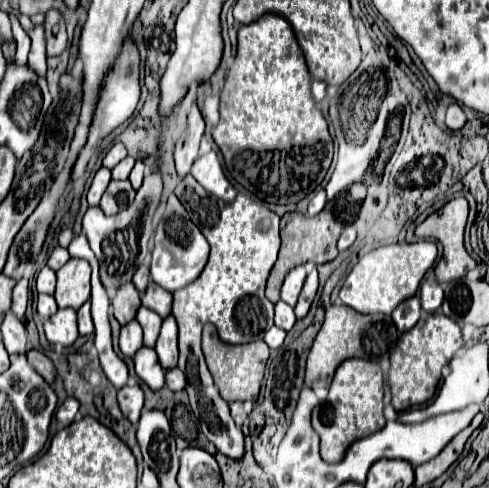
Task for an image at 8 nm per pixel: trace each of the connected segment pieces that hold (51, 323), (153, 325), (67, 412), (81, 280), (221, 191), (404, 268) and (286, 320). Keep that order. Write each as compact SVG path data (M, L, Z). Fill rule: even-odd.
M58 310L52 318L44 322L44 332L48 342L60 346L72 346L78 338L76 312L74 310Z
M142 306L142 308L138 310L138 314L136 314L136 320L140 322L140 326L142 326L142 330L144 330L144 346L154 348L154 346L156 346L156 338L158 338L158 334L160 334L162 318L160 318L156 312L152 312L152 310L148 310L148 308Z
M66 398L64 404L56 410L56 420L62 426L70 426L76 418L76 412L78 412L78 400L76 398Z
M72 258L56 272L58 284L54 298L58 308L78 310L84 302L90 300L90 272L90 264L80 258Z
M208 152L204 156L200 156L194 166L192 166L192 172L190 172L210 194L226 200L226 202L232 202L236 196L232 194L232 186L230 182L226 180L224 172L222 172L222 166L220 166L220 160L218 160L218 154L216 152Z
M426 240L416 244L390 244L376 248L364 258L360 258L358 264L350 270L340 288L340 300L360 314L376 314L376 312L392 314L392 310L400 302L416 294L420 280L432 268L434 262L436 262L436 244Z
M278 302L276 304L276 316L274 316L274 324L278 326L278 328L284 328L286 332L294 326L294 322L296 322L296 316L294 316L294 308L292 306L288 306L286 302Z

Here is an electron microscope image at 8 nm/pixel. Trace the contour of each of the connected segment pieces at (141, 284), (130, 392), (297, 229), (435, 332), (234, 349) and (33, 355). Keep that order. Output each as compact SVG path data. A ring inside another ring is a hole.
M148 262L136 270L136 274L134 274L134 280L132 280L132 282L134 282L134 286L138 288L138 292L140 292L140 294L144 294L144 292L146 292L148 282L150 282L150 266L148 266Z
M138 384L120 388L120 390L118 390L118 404L120 404L122 414L124 414L132 424L136 424L136 422L138 422L138 418L140 418L142 404L144 404L142 388L140 388Z
M324 208L320 214L316 216L306 216L306 214L300 214L300 212L288 212L282 216L282 222L280 222L280 236L282 236L282 248L280 248L280 254L278 254L278 260L270 272L270 278L268 278L268 286L266 286L266 298L276 304L280 300L280 286L284 282L284 276L288 274L288 270L292 270L294 266L300 266L300 264L306 264L306 262L314 262L314 264L324 264L324 262L330 262L338 256L338 248L336 248L336 242L338 242L338 236L342 232L342 224L334 218L334 212L332 208Z
M430 314L426 320L418 322L412 330L404 332L390 354L390 372L388 382L392 390L392 406L396 412L402 412L410 406L430 400L438 388L442 368L452 360L454 352L462 346L462 332L456 322L444 314Z
M206 324L204 332L202 332L202 352L206 356L206 364L208 364L210 374L214 376L214 384L218 386L220 396L226 402L234 402L234 400L256 402L262 378L264 378L266 360L268 360L268 346L266 346L266 342L258 340L258 342L240 344L240 346L224 344L218 338L216 328L212 324Z
M30 348L30 350L26 352L26 358L28 358L28 362L32 364L32 368L34 368L48 384L54 382L54 368L52 368L52 360L50 360L48 356L44 356L40 350Z

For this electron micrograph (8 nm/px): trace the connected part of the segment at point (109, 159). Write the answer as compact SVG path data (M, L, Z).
M116 142L110 150L108 150L108 154L104 156L104 160L102 160L102 166L104 168L114 168L120 160L124 160L126 158L126 148L124 148L124 144L120 144L120 142Z

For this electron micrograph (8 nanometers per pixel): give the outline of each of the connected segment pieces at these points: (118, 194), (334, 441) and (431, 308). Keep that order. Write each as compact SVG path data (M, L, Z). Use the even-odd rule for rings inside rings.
M128 180L124 182L110 182L104 196L102 196L102 202L100 202L100 208L104 214L112 216L112 214L118 214L120 210L124 210L130 200L134 198L134 188L130 186Z
M348 358L332 380L328 400L312 410L312 428L320 436L320 454L326 462L340 462L352 442L384 428L384 376L376 362Z
M436 278L424 280L424 284L420 286L422 310L426 310L426 312L436 312L436 310L440 308L442 300L444 300L444 292L442 292L442 286L436 282Z

